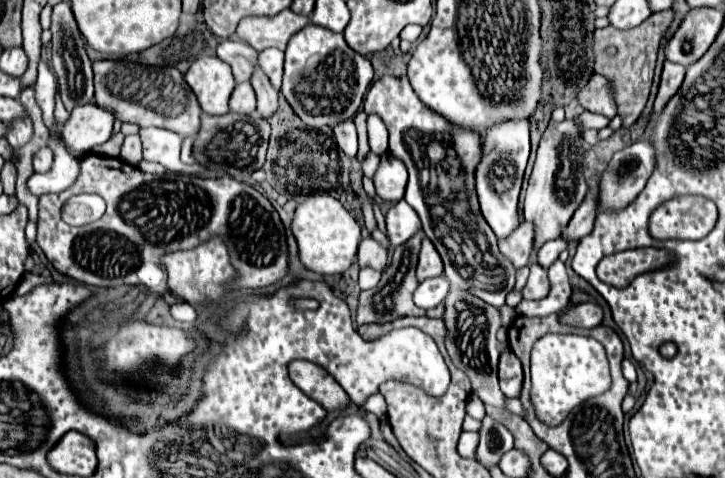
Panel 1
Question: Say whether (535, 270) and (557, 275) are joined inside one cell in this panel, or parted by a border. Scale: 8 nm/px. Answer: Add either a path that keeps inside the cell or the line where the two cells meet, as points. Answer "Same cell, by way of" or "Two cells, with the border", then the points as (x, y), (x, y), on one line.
Two cells, with the border (523, 298), (528, 301), (540, 301), (548, 296), (550, 290), (550, 282), (547, 276), (547, 270)

